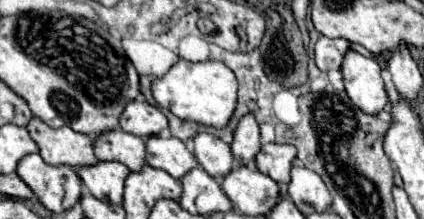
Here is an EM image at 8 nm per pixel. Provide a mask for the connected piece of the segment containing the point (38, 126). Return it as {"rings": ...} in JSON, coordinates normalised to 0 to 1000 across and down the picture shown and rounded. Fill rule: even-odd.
{"rings":[[[75,543],[66,562],[71,626],[94,671],[94,717],[113,753],[165,753],[165,763],[203,763],[231,744],[217,653],[222,635],[198,607],[179,607],[165,580],[123,589],[94,543]]]}

